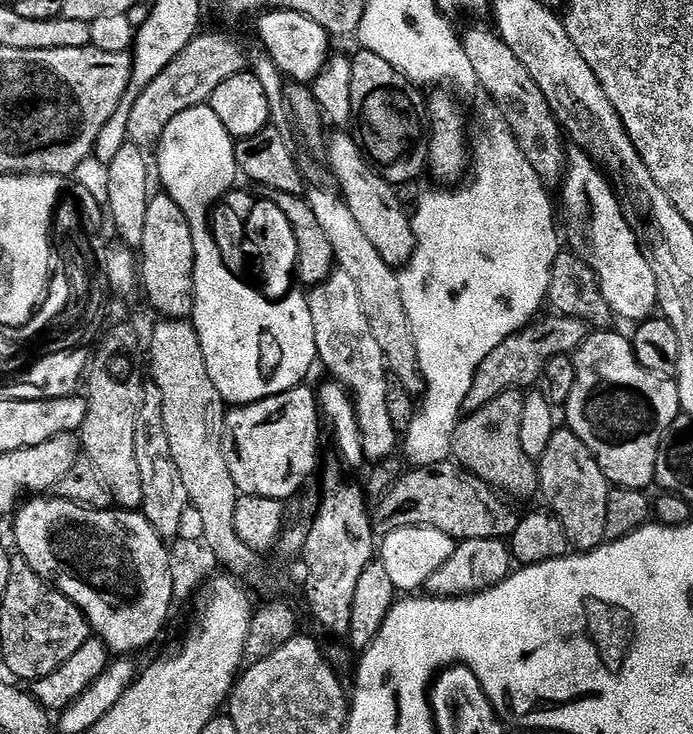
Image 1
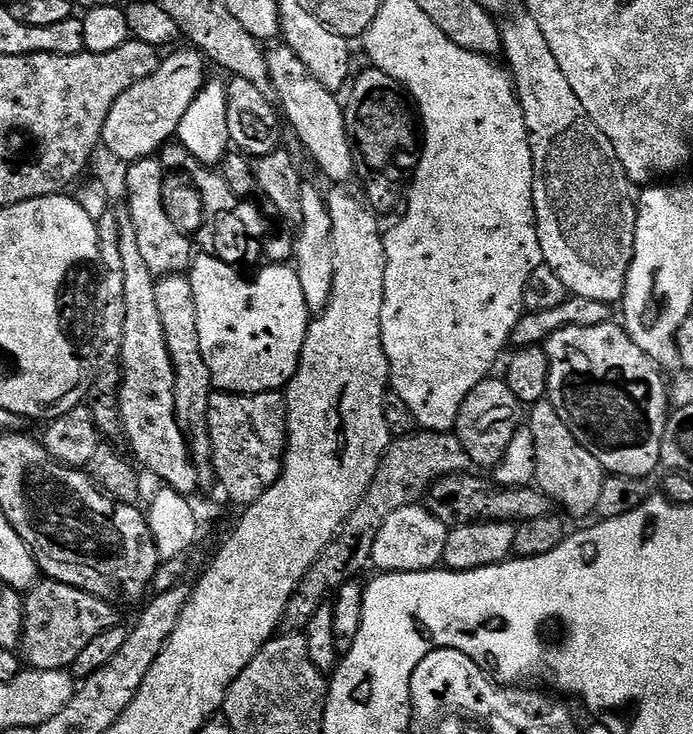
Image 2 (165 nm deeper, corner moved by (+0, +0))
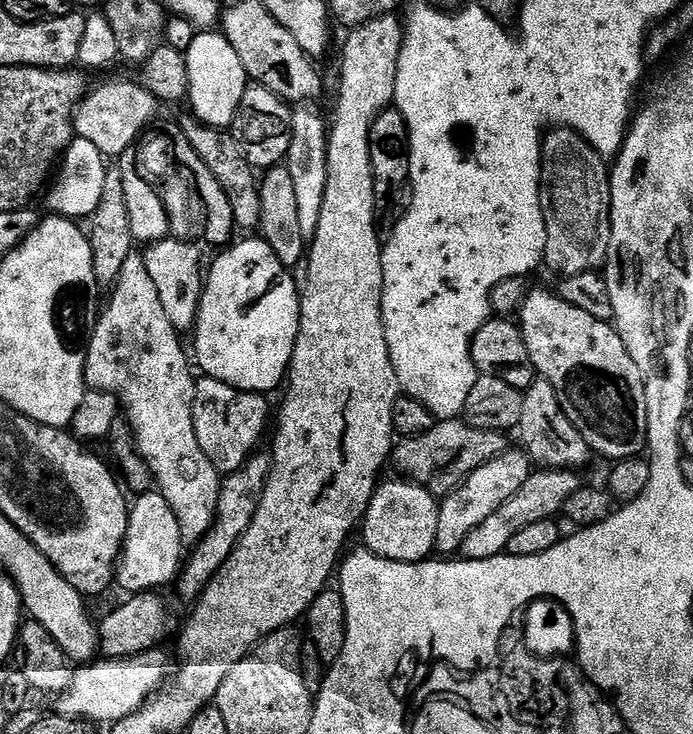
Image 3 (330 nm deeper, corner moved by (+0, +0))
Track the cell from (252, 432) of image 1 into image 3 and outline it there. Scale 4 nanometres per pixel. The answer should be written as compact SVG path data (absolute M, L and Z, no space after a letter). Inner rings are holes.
M201 375L197 379L192 403L194 434L198 434L198 446L202 446L206 458L222 474L241 468L261 447L260 439L268 428L268 404L264 400L261 393L237 392L213 376Z

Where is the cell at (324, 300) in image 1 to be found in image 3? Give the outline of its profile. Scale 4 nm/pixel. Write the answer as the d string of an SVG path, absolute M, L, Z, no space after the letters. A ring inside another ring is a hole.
M305 102L292 108L292 137L286 167L290 170L290 179L294 182L294 190L298 201L298 219L302 225L302 234L306 238L316 235L318 218L322 214L322 202L326 194L326 178L328 177L328 133L326 120L311 103Z

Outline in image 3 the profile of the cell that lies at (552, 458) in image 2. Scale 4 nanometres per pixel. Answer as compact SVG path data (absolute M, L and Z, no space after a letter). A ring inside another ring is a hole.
M537 378L529 388L523 389L522 395L524 401L518 425L519 443L532 459L533 465L544 470L580 470L590 457L590 449L586 438L578 434L578 426L574 426L574 422L566 418L566 410L562 410L558 394L554 394L554 386Z

